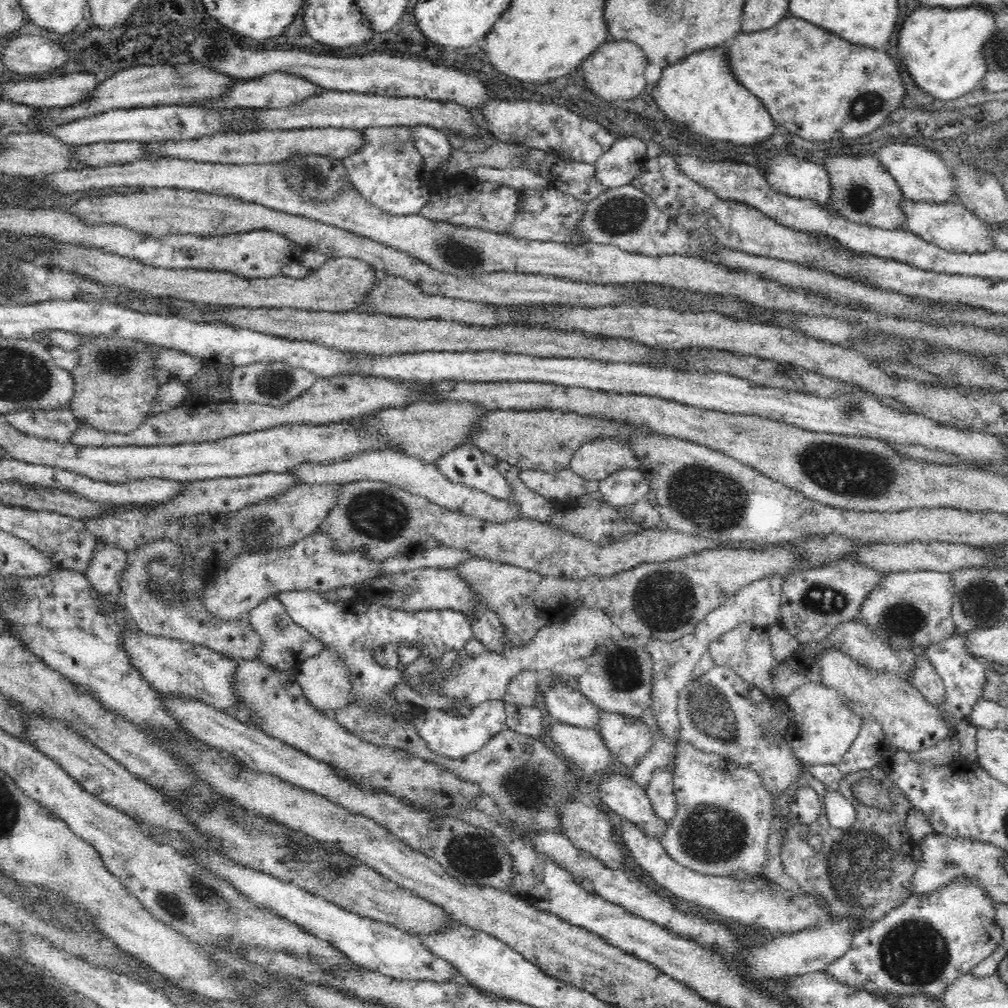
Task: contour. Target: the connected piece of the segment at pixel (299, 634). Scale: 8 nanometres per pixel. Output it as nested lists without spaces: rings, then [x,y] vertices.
[[[276,595],[265,598],[258,606],[248,612],[250,624],[262,637],[264,646],[257,656],[260,662],[265,662],[278,671],[288,671],[294,666],[300,666],[304,660],[324,650],[325,644],[310,634],[303,626],[298,626],[287,613],[282,599]]]

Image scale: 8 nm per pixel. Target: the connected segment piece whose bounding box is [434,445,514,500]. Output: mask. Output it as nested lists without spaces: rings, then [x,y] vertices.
[[[475,445],[458,448],[434,464],[454,482],[462,482],[499,500],[514,498],[514,487],[493,463],[483,460],[483,453]]]

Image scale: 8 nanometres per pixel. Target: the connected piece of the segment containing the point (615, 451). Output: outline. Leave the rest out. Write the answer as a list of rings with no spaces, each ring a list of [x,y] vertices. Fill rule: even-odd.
[[[588,441],[574,453],[569,468],[589,480],[606,480],[612,473],[638,469],[633,451],[624,441]]]

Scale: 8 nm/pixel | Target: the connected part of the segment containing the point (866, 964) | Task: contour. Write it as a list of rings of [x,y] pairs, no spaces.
[[[956,879],[943,889],[936,890],[935,893],[922,895],[922,898],[907,898],[901,906],[890,910],[885,918],[874,921],[870,926],[862,929],[861,933],[854,936],[850,950],[840,956],[838,961],[833,961],[824,972],[830,974],[830,977],[834,978],[840,984],[850,986],[853,989],[868,991],[877,996],[883,996],[883,994],[886,993],[892,995],[892,997],[926,995],[936,998],[943,996],[946,987],[950,984],[954,984],[962,974],[970,973],[982,960],[988,958],[994,951],[1000,950],[1002,944],[1004,944],[1004,936],[1002,925],[998,922],[998,916],[996,915],[995,902],[992,902],[991,898],[987,898],[987,896],[984,895],[984,889],[976,885],[976,883],[972,883],[970,879]]]

